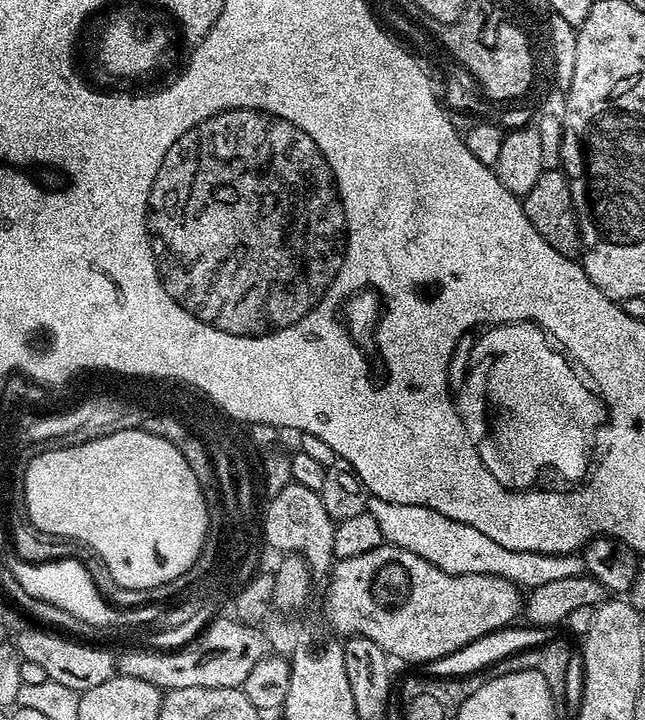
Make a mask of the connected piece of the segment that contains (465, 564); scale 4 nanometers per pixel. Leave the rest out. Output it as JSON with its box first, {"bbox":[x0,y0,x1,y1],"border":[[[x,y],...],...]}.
{"bbox":[366,496,586,590],"border":[[[372,496],[366,511],[372,515],[374,522],[378,522],[386,544],[410,550],[410,554],[426,558],[430,566],[438,566],[438,570],[451,576],[490,574],[519,584],[521,589],[531,590],[546,586],[546,582],[554,582],[558,578],[578,578],[586,572],[583,555],[555,556],[526,550],[506,550],[506,546],[498,546],[498,542],[482,534],[482,530],[474,530],[474,526],[466,526],[466,522],[454,522],[454,518],[446,518],[446,514],[438,514],[438,510],[430,510],[426,506],[406,506],[402,502],[386,502]]]}

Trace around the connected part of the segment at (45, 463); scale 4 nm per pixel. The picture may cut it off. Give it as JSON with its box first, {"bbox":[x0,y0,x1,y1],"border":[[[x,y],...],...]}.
{"bbox":[24,429,209,590],"border":[[[126,429],[121,432],[100,435],[96,439],[87,440],[82,446],[70,446],[66,450],[40,450],[33,455],[24,474],[25,506],[28,509],[28,518],[38,530],[49,532],[52,536],[68,537],[71,541],[81,540],[85,546],[99,557],[101,564],[111,562],[112,574],[120,579],[120,587],[146,590],[157,588],[172,579],[178,579],[195,565],[196,557],[204,546],[208,534],[209,512],[203,500],[202,490],[199,489],[198,478],[194,478],[194,470],[186,463],[186,458],[178,449],[166,442],[166,438],[158,438],[154,434],[146,433],[142,429]]]}

